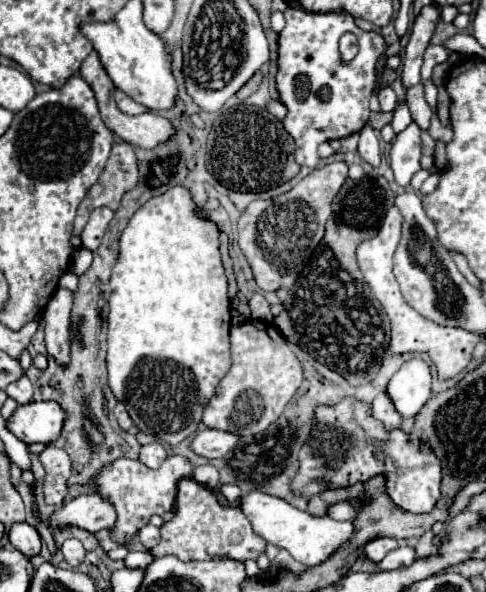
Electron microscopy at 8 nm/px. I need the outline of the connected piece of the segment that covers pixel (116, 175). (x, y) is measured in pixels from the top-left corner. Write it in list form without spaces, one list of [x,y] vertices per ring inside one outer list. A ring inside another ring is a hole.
[[[118,142],[112,148],[112,154],[102,170],[98,182],[86,192],[84,206],[78,206],[78,216],[74,220],[74,236],[80,236],[82,228],[86,226],[90,206],[100,208],[106,206],[116,210],[120,206],[120,198],[124,192],[132,190],[138,182],[138,160],[134,150],[128,142]]]

